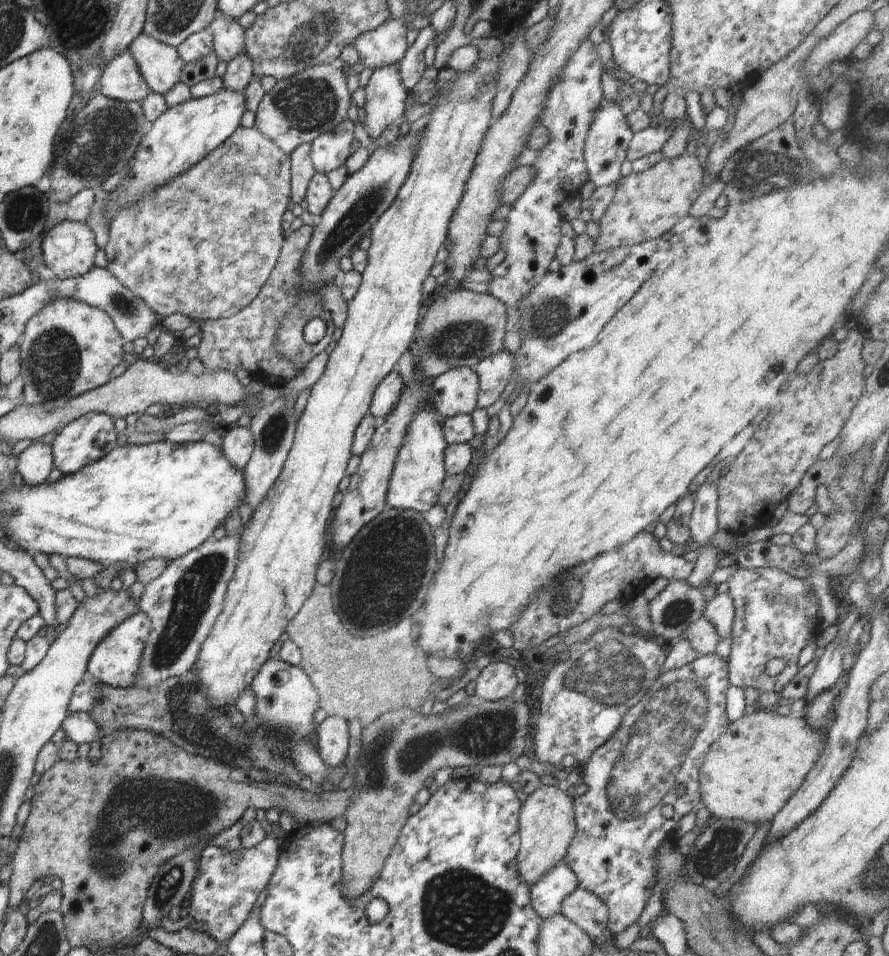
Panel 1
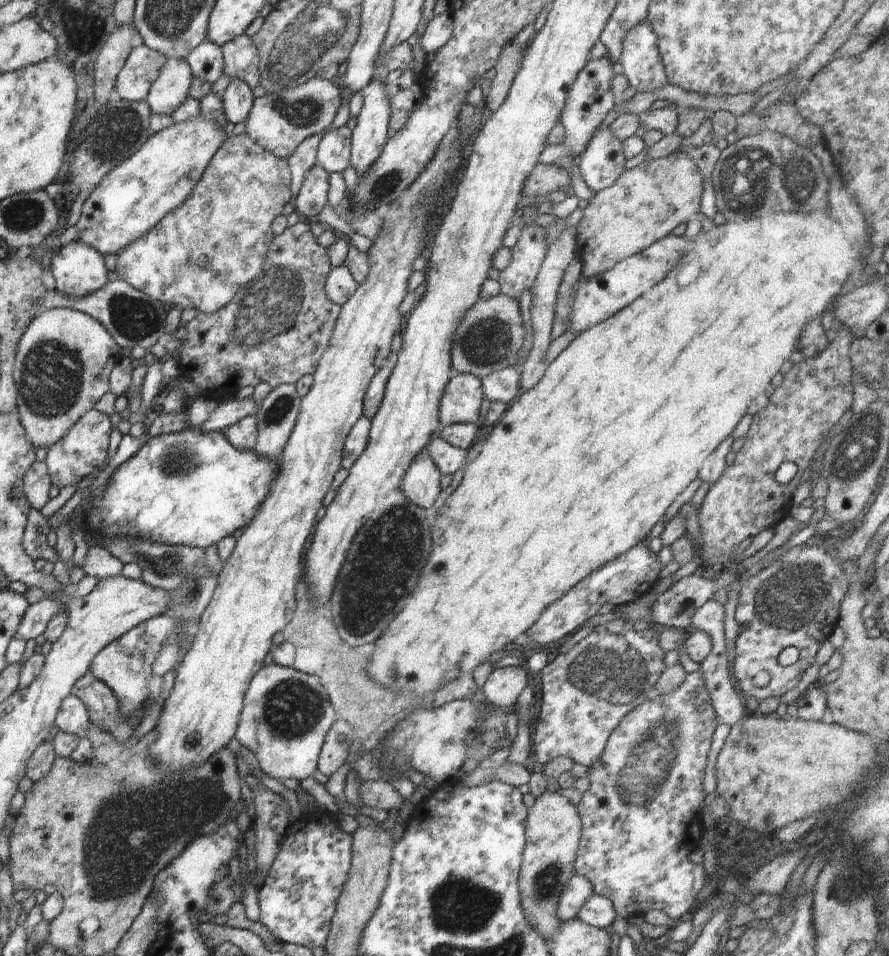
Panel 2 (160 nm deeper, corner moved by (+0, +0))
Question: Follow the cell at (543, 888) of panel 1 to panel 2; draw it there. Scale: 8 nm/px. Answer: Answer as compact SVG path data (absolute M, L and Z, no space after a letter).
M574 874L561 894L557 910L559 919L576 919L579 908L594 894L592 883L586 877Z

